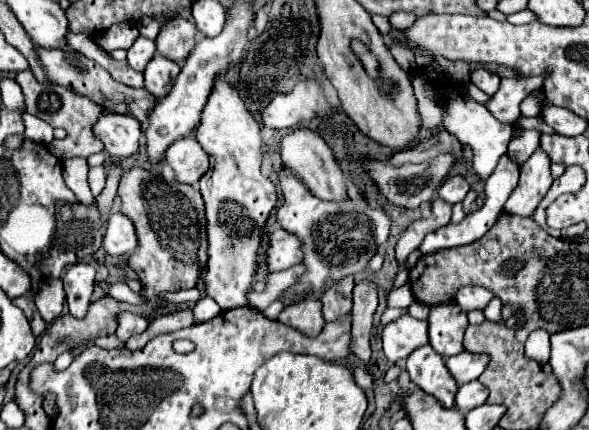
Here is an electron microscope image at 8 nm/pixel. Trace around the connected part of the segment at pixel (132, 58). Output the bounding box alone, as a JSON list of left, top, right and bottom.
[127,38,155,72]

